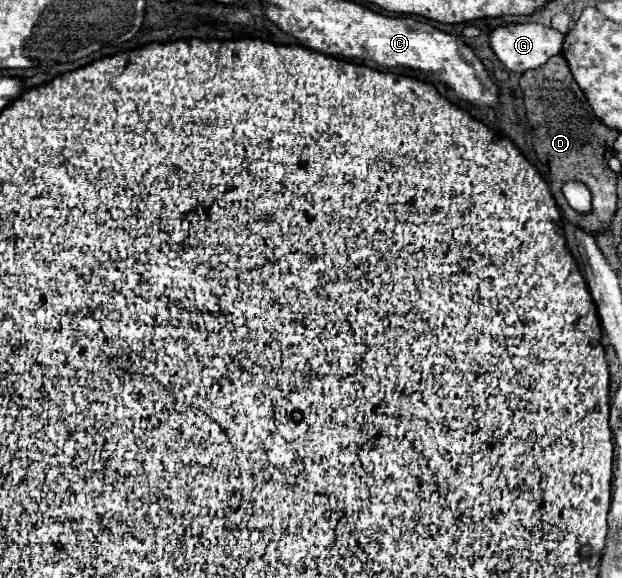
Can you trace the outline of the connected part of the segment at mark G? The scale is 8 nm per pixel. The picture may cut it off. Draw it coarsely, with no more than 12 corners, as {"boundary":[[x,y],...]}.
{"boundary":[[534,22],[500,26],[490,46],[526,72],[562,52],[564,34]]}

